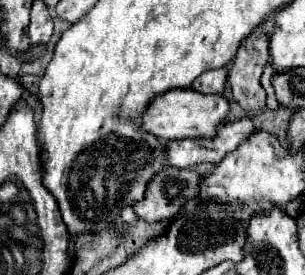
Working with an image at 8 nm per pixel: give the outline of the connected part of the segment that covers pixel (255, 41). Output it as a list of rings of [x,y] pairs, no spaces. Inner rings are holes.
[[[256,27],[242,41],[242,45],[238,47],[236,57],[232,59],[232,65],[228,67],[228,85],[232,89],[232,97],[246,111],[250,111],[250,109],[264,109],[266,107],[266,91],[260,85],[260,77],[262,77],[262,71],[264,71],[266,63],[268,63],[268,37],[260,31],[260,27]]]

